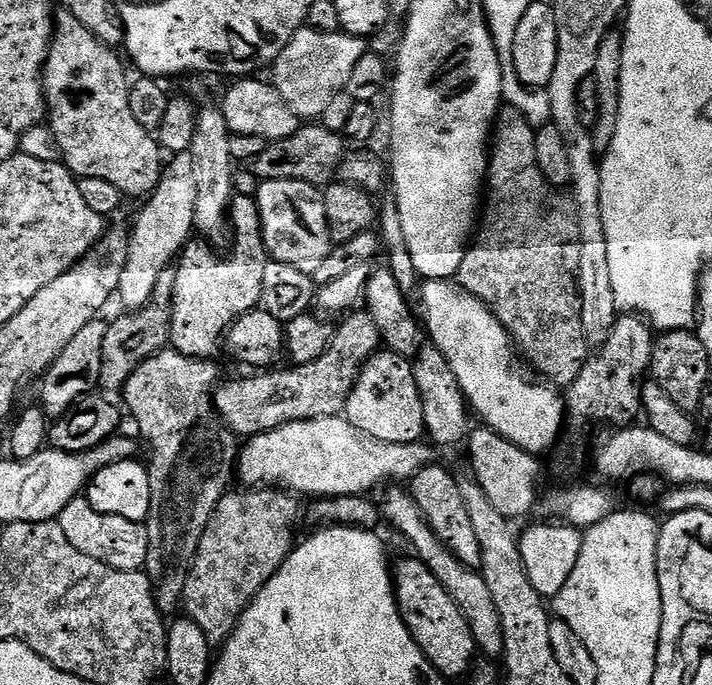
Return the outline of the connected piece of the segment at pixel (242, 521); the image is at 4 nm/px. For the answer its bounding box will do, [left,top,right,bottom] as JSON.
[182,486,301,642]

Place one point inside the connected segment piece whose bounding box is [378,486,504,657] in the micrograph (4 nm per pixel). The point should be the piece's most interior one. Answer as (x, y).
(466, 586)

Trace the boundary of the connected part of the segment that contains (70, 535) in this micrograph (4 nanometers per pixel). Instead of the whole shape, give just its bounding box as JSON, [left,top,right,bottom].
[58,498,148,574]

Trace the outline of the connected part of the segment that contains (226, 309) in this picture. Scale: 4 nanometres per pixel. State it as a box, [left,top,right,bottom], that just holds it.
[170,194,266,360]

